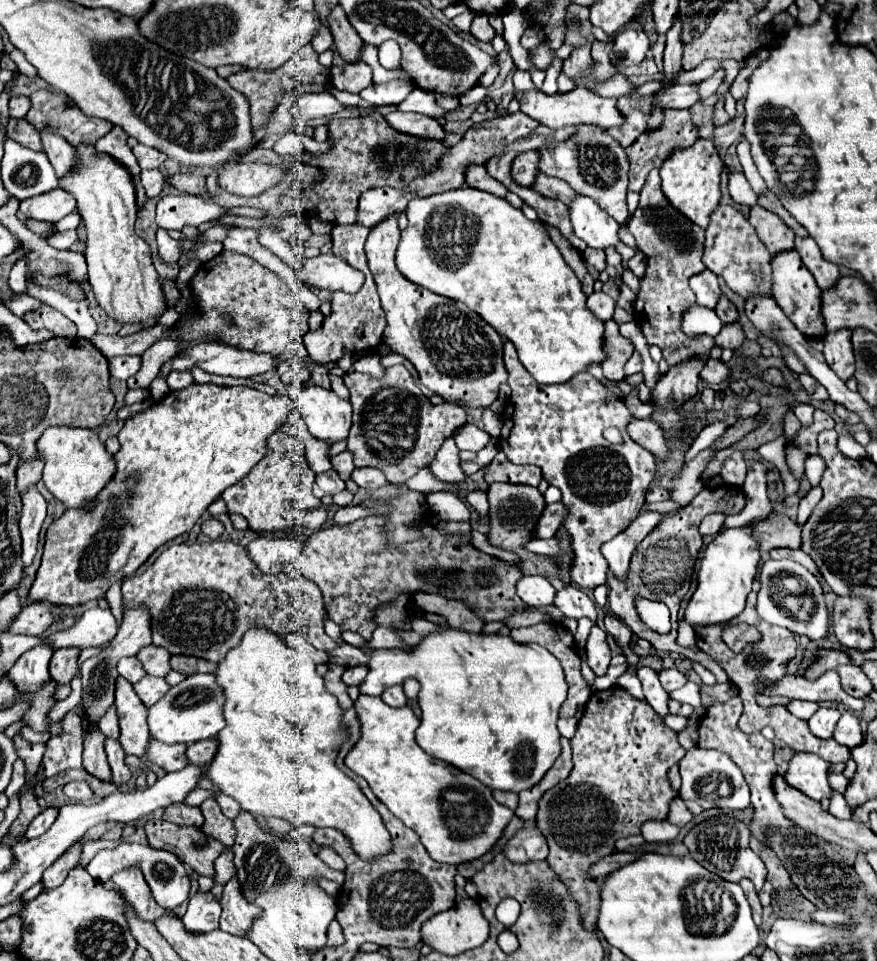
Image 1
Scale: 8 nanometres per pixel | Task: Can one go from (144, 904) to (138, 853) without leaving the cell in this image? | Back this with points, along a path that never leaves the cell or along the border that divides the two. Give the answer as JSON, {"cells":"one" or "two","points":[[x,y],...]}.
{"cells":"two","points":[[112,880],[116,873],[129,868],[138,868],[145,877],[145,882],[147,882],[148,887],[151,889],[155,902],[168,911],[173,910]]}

